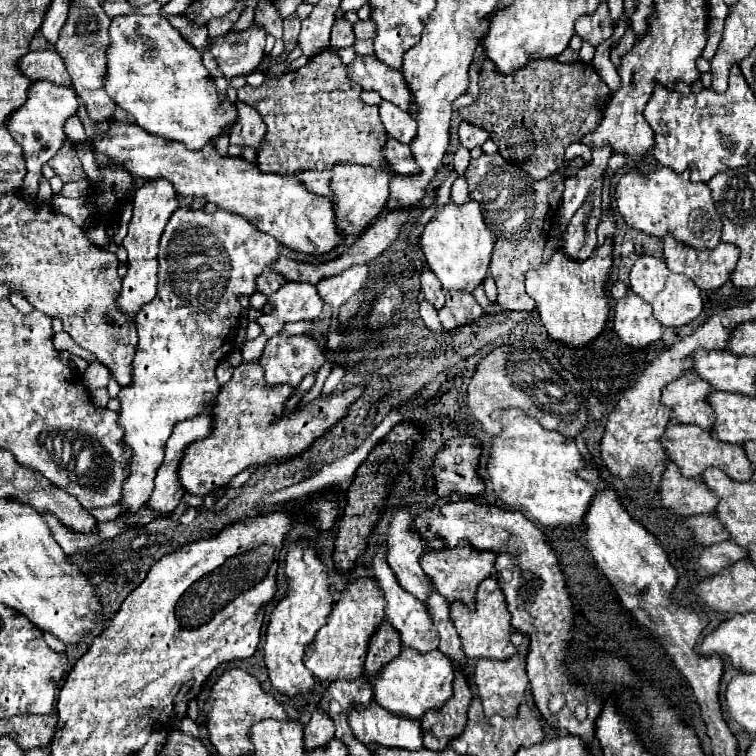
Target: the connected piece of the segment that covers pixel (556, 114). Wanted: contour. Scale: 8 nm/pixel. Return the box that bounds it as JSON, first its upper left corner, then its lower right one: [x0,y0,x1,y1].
[460,58,610,180]

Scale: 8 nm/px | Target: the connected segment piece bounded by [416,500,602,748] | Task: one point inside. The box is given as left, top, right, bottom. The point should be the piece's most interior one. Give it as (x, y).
(528, 571)

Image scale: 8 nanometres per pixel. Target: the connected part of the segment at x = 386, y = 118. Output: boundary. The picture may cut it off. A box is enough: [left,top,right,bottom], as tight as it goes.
[378,100,416,144]

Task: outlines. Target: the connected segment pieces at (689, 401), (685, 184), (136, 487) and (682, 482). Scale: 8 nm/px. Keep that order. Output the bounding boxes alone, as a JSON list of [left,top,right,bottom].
[[660,372,716,428],[614,166,720,248],[118,204,280,518],[660,462,716,516]]

